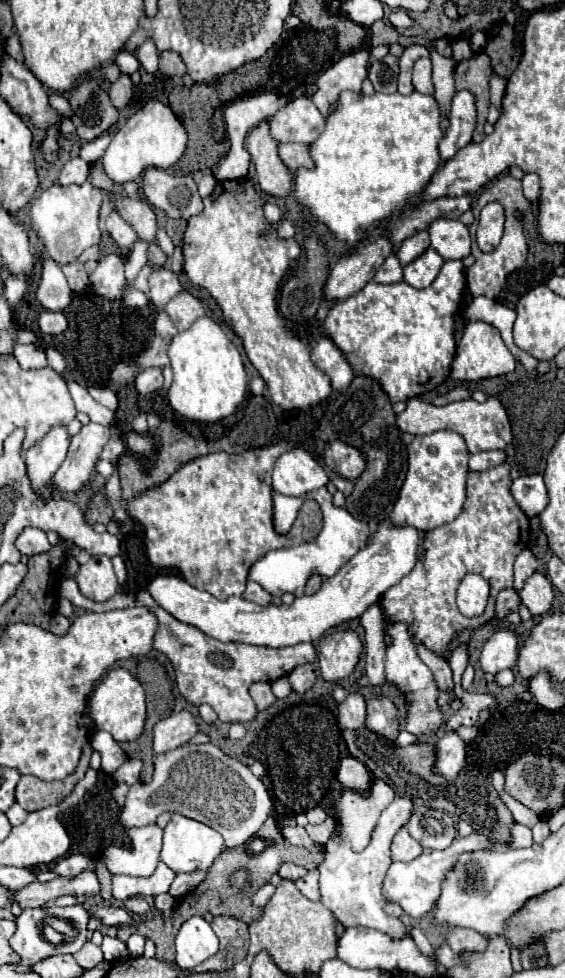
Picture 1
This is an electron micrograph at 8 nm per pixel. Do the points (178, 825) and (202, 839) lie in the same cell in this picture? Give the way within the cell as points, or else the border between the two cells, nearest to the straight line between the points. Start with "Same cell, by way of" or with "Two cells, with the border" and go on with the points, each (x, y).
Same cell, by way of (190, 832)

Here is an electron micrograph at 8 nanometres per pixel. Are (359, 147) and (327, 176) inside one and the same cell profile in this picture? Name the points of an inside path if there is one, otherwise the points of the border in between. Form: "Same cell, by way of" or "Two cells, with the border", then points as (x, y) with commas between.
Same cell, by way of (333, 176)

